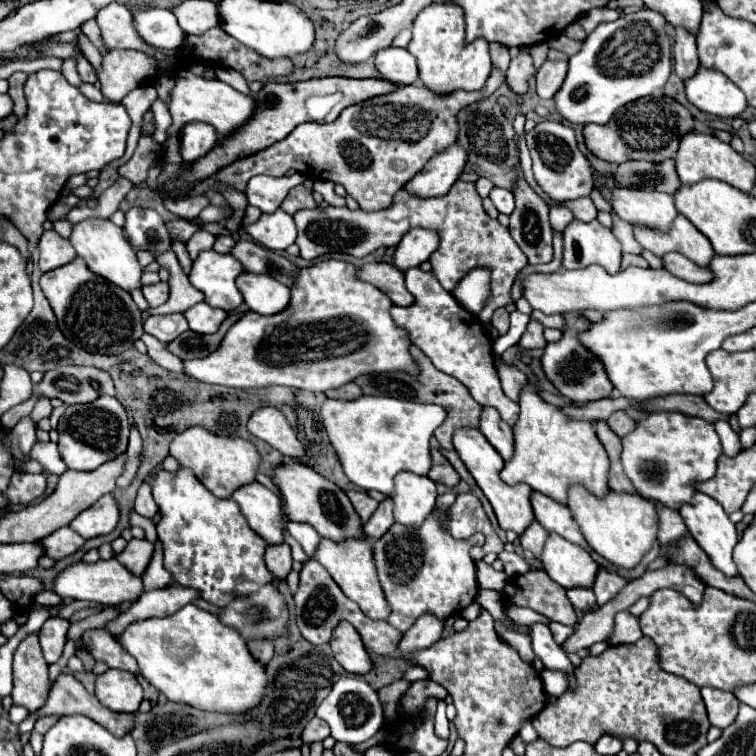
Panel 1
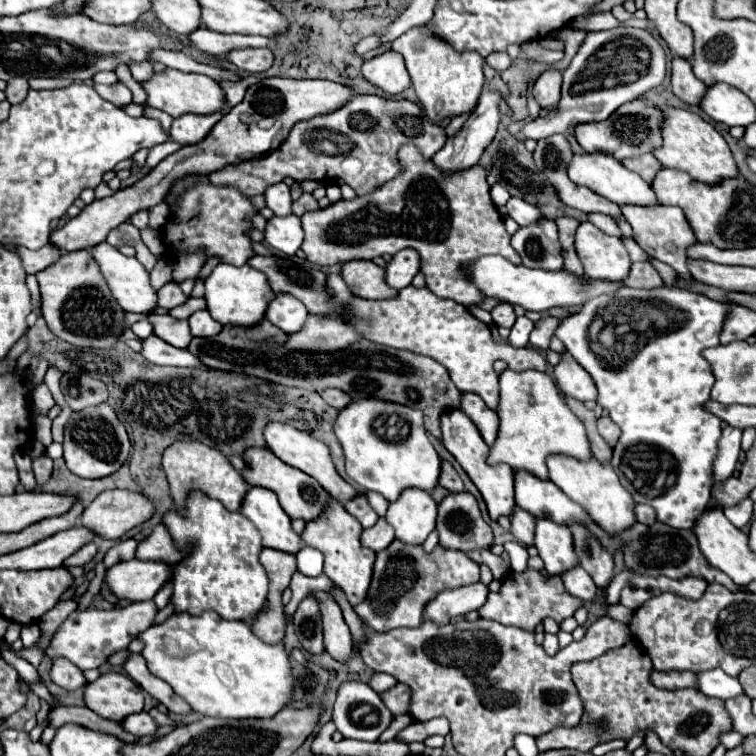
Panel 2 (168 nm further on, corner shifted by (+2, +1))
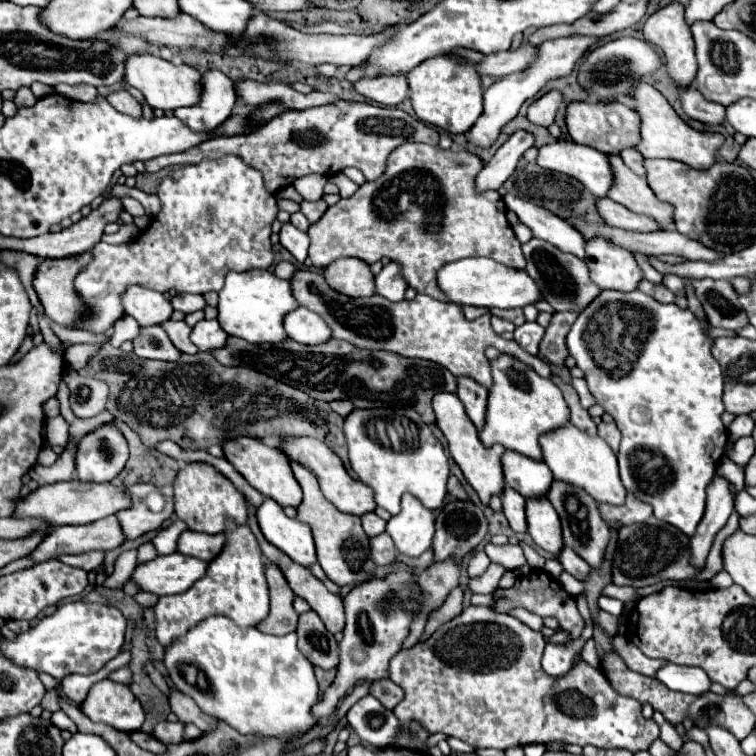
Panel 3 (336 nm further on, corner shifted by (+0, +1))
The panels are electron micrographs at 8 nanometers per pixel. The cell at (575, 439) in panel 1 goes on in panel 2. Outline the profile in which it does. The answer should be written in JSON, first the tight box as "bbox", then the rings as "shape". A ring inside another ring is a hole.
{"bbox":[487,370,593,480],"shape":[[[505,370],[499,374],[499,384],[501,384],[501,404],[497,414],[501,424],[495,446],[491,446],[487,458],[491,466],[509,464],[513,470],[525,470],[541,480],[549,480],[547,472],[549,456],[561,454],[581,462],[589,462],[593,458],[585,426],[569,410],[553,378],[537,370],[525,372]]]}

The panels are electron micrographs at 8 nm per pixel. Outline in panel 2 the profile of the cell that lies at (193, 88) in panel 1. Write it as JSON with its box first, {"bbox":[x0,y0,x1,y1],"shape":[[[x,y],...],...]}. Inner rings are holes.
{"bbox":[143,70,229,118],"shape":[[[165,70],[163,74],[153,74],[153,78],[145,82],[143,88],[147,92],[147,104],[167,112],[173,118],[179,118],[183,114],[215,114],[217,110],[225,110],[229,104],[223,88],[213,78],[203,74]]]}

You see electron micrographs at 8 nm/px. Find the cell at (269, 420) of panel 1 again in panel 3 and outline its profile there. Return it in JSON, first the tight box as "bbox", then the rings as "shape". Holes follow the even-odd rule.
{"bbox":[283,436,377,516],"shape":[[[303,436],[303,438],[287,438],[287,440],[283,442],[283,446],[285,446],[285,452],[287,452],[293,460],[301,462],[307,470],[311,470],[311,472],[317,476],[319,486],[321,486],[325,498],[327,498],[331,504],[335,504],[341,512],[349,512],[349,514],[355,514],[355,516],[363,516],[363,514],[373,512],[373,510],[377,508],[375,498],[373,498],[373,488],[367,486],[367,484],[363,484],[361,480],[353,480],[353,478],[347,474],[347,470],[345,470],[343,462],[341,462],[341,458],[339,458],[337,454],[333,454],[323,442],[319,442],[319,440],[315,440],[315,438]]]}

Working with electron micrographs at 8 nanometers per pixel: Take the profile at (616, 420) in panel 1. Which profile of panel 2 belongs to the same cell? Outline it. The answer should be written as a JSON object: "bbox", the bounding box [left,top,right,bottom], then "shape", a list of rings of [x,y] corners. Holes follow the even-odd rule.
{"bbox":[597,416,621,446],"shape":[[[601,416],[601,418],[597,420],[597,428],[599,428],[599,434],[601,434],[611,446],[617,444],[617,440],[619,440],[619,436],[621,436],[621,430],[619,430],[619,426],[617,426],[609,416]]]}

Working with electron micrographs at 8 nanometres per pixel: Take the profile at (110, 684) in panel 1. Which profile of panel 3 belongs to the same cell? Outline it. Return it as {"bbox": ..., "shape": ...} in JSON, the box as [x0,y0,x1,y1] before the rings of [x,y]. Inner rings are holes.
{"bbox":[81,680,145,734],"shape":[[[113,680],[97,682],[93,690],[89,690],[89,698],[83,702],[81,710],[93,722],[105,722],[129,734],[141,730],[145,720],[141,702],[133,696],[131,688]]]}

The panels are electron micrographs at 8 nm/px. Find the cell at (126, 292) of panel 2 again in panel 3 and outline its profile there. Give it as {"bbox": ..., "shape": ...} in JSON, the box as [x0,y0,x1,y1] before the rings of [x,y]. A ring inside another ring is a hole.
{"bbox":[123,286,173,326],"shape":[[[131,286],[129,290],[125,290],[123,306],[125,314],[133,316],[139,326],[163,324],[173,314],[171,302],[161,292],[153,292],[143,286]]]}

